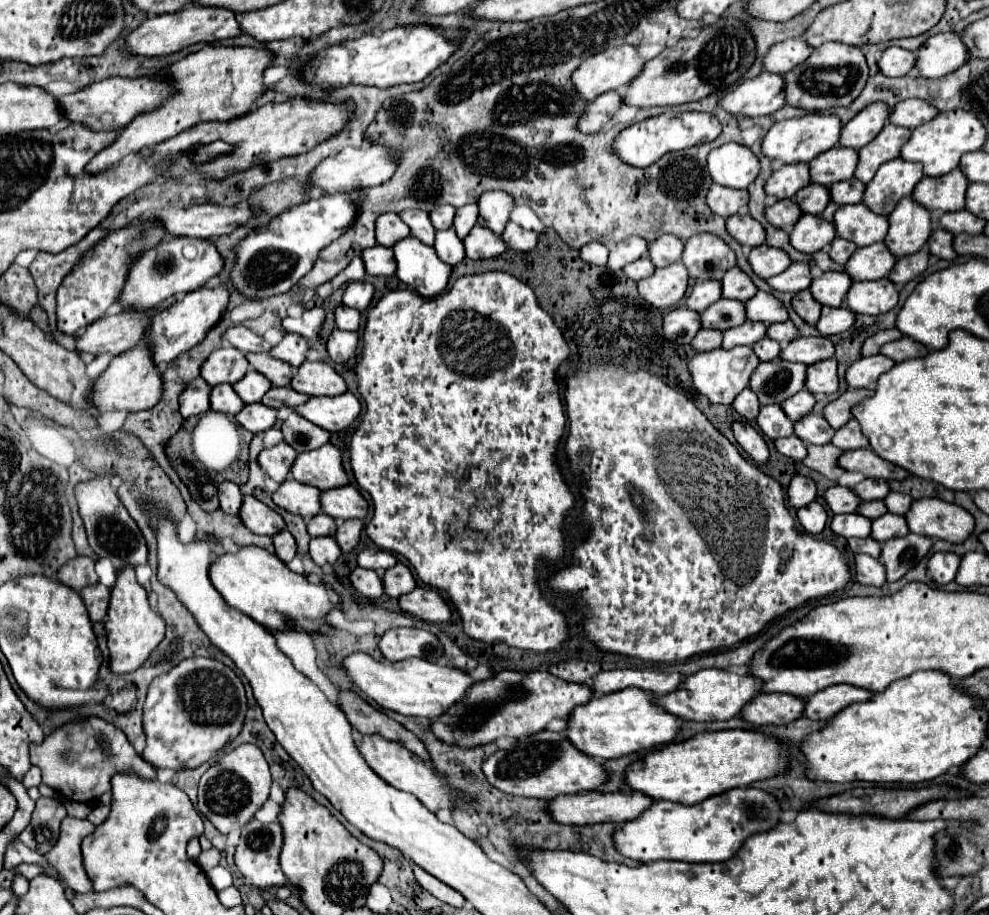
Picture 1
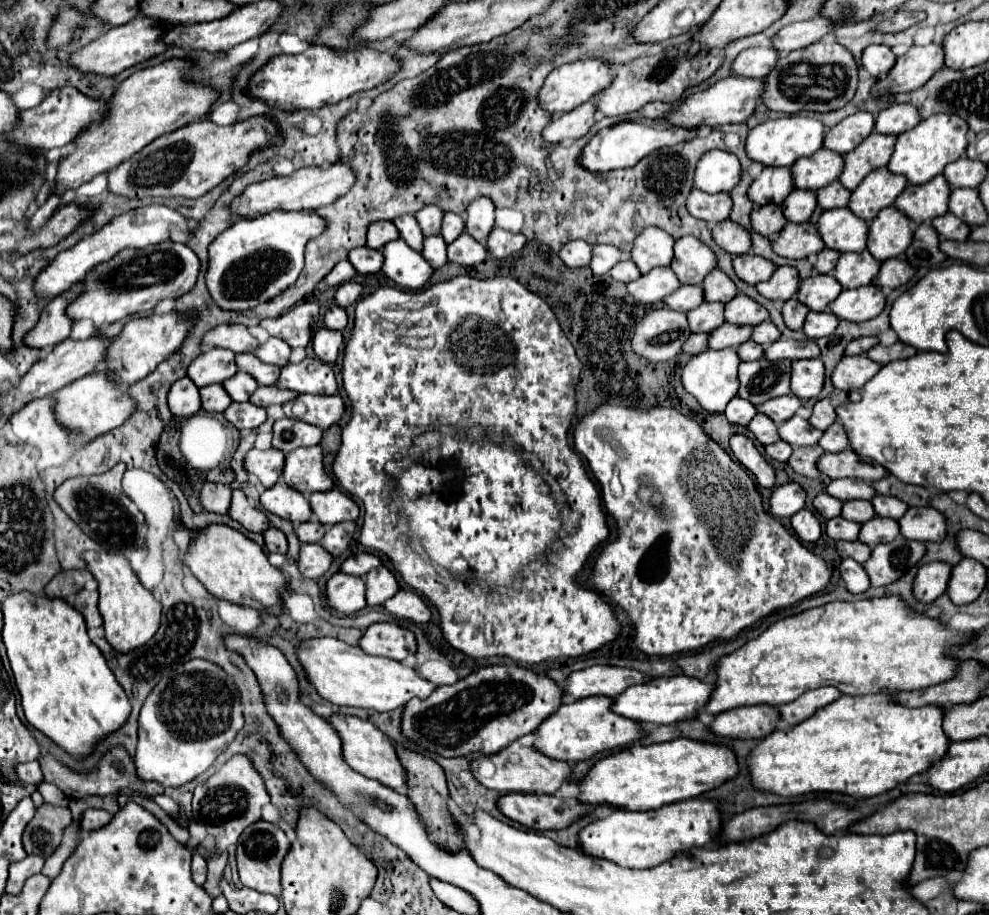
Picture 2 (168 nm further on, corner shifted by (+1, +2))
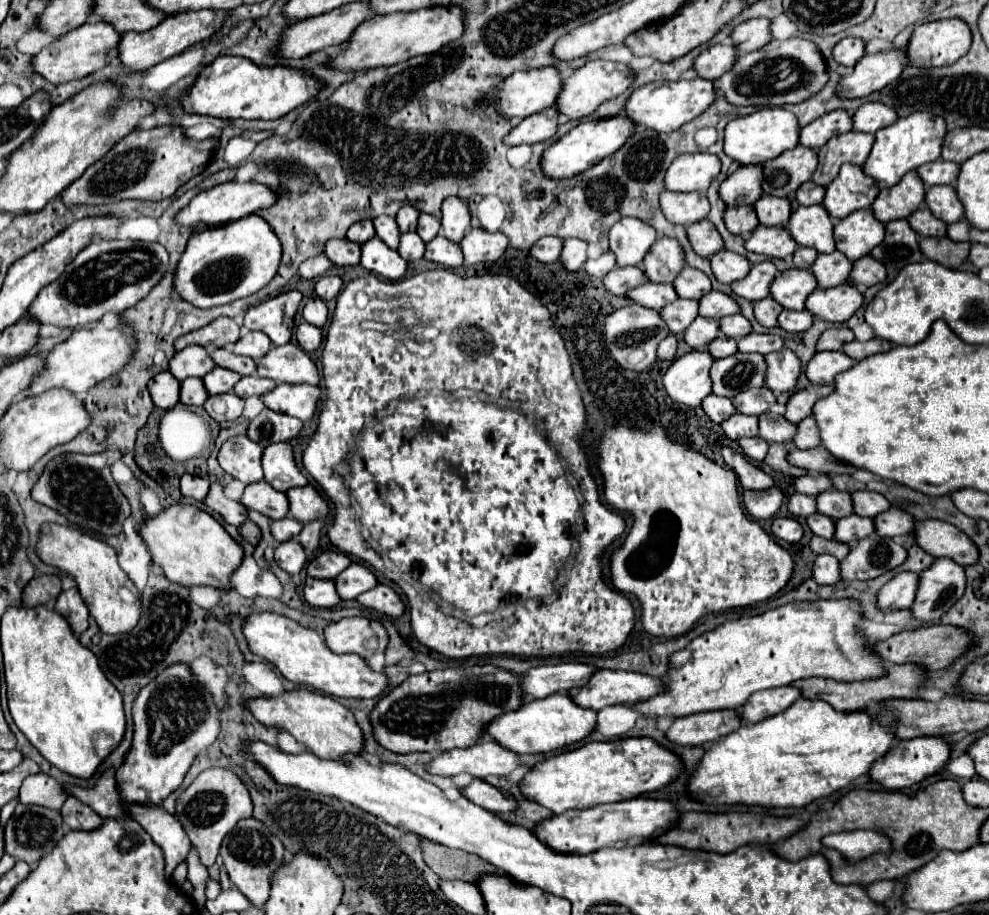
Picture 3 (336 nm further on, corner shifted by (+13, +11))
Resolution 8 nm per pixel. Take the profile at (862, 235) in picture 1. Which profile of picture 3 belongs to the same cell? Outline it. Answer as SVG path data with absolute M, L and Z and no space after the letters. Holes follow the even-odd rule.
M800 206L792 212L786 226L796 244L814 248L818 254L830 254L836 250L832 228L832 220L824 206Z

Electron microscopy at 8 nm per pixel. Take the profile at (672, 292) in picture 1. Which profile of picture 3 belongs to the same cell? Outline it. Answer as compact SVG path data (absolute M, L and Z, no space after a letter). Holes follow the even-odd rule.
M624 266L624 268L612 268L612 272L608 272L604 278L604 288L608 288L610 294L616 296L624 296L630 288L636 288L646 280L644 272L638 266Z

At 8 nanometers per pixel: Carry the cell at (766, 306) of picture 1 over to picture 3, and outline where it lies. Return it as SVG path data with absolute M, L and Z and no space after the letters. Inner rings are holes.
M712 290L704 298L700 298L700 310L698 310L700 316L724 318L724 316L730 316L730 314L736 314L736 312L738 312L738 304L722 292Z

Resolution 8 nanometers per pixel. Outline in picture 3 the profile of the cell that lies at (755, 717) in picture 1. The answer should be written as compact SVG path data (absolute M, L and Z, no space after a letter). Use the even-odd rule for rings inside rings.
M734 710L700 712L686 718L676 718L666 730L666 738L678 746L702 746L726 736L740 724L742 722L736 718Z

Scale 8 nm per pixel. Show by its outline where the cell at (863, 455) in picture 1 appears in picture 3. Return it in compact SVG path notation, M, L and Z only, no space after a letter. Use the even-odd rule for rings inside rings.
M822 446L812 450L792 450L788 454L788 462L792 466L804 468L808 472L818 472L818 474L852 474L856 470L854 466L832 458Z

